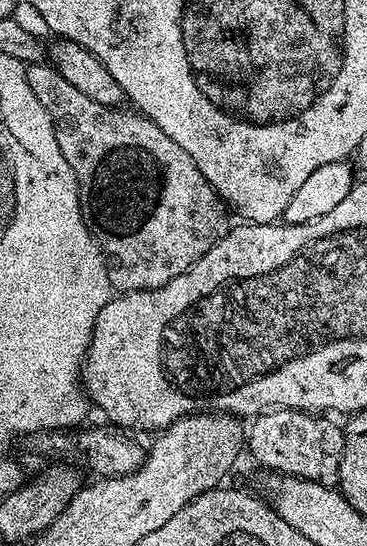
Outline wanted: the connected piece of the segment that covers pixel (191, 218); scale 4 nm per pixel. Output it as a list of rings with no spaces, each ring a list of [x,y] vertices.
[[[46,63],[28,64],[26,69],[27,81],[33,89],[33,95],[37,97],[37,102],[41,102],[41,106],[45,106],[45,114],[49,114],[49,118],[53,122],[59,152],[65,154],[65,162],[69,162],[69,166],[77,178],[79,205],[81,206],[83,221],[85,226],[89,226],[93,238],[98,242],[99,249],[103,252],[103,259],[107,261],[109,282],[116,293],[160,288],[173,282],[173,278],[177,278],[177,274],[185,274],[189,270],[189,266],[198,262],[229,231],[229,223],[227,224],[229,209],[227,205],[219,199],[219,195],[213,190],[213,186],[205,178],[205,174],[201,174],[201,170],[197,170],[193,158],[189,158],[189,154],[185,154],[185,150],[181,150],[181,146],[177,146],[177,142],[173,142],[173,138],[169,138],[169,134],[165,134],[165,130],[158,128],[150,118],[135,110],[126,112],[126,107],[123,106],[106,108],[101,106],[101,102],[93,102],[93,98],[85,98],[85,94],[81,94],[81,90],[77,90],[77,86],[69,86],[69,82],[65,82],[65,78],[61,78],[59,71],[53,67],[48,67]]]

